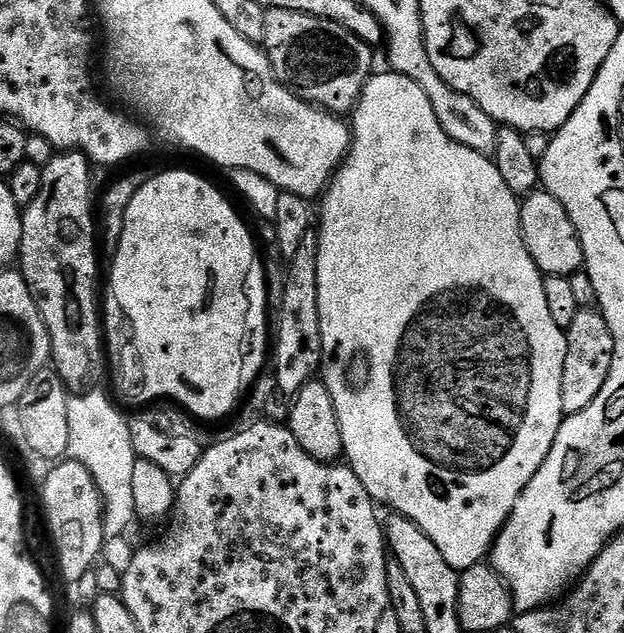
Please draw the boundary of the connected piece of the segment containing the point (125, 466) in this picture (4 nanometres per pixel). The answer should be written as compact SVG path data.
M92 390L86 394L76 395L69 399L69 446L67 447L67 456L76 460L97 482L97 490L103 499L103 534L106 537L102 563L113 566L114 570L123 573L129 570L129 562L133 562L136 549L131 548L131 544L123 535L131 528L131 523L136 523L137 517L135 507L133 506L133 466L137 463L137 457L133 450L131 441L131 425L128 417L123 417L117 409L111 405L111 400L100 390Z

